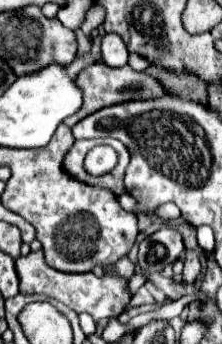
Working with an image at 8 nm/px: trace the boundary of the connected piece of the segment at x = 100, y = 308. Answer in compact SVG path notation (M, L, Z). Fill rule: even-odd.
M30 251L26 257L16 259L16 273L20 279L20 293L30 295L28 291L46 291L46 297L52 297L66 307L70 307L76 313L90 313L92 319L98 323L102 319L118 317L124 313L130 301L130 293L126 291L126 281L118 279L116 275L104 275L96 277L94 273L84 275L72 275L72 273L60 273L46 265L42 251Z

